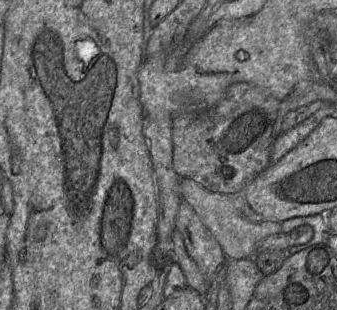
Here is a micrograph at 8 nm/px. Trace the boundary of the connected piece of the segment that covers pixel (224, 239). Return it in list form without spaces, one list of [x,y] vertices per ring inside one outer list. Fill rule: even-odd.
[[[187,178],[180,179],[179,192],[181,199],[192,206],[200,220],[210,230],[228,259],[254,258],[258,252],[258,244],[263,239],[281,232],[281,222],[254,222],[244,216],[244,199],[240,193],[212,192]]]

